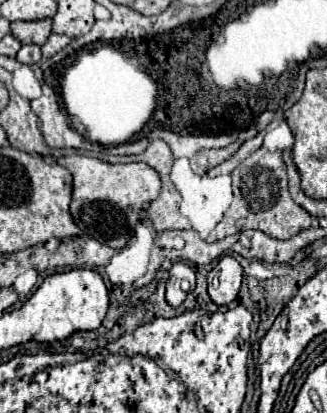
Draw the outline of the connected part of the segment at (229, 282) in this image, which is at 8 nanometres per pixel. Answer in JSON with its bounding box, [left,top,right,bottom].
[209,257,243,305]

